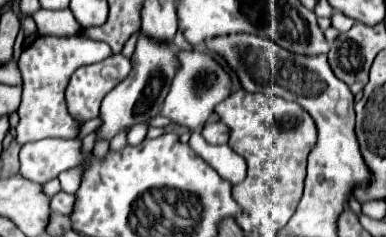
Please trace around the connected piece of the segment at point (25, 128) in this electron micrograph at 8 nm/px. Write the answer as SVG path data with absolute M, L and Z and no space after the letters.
M82 35L34 39L34 43L28 49L24 49L18 59L18 67L24 79L24 91L22 91L22 103L18 107L20 125L16 127L16 141L24 145L24 143L46 139L46 137L74 139L78 135L80 125L68 115L68 109L66 109L64 91L66 91L68 79L78 67L104 61L108 55L112 55L112 51L106 43L90 41L90 39L84 39Z

